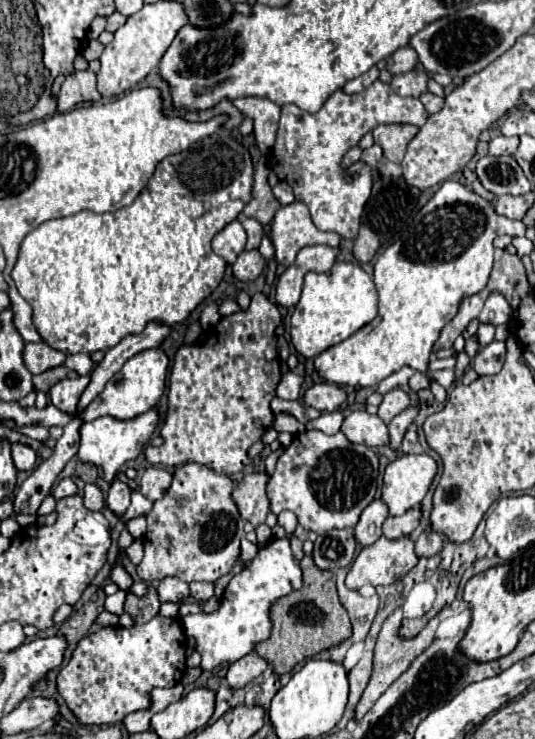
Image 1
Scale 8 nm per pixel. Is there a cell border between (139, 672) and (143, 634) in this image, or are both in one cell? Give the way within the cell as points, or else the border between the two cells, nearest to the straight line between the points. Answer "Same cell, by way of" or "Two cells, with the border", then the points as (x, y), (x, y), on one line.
Same cell, by way of (137, 653)

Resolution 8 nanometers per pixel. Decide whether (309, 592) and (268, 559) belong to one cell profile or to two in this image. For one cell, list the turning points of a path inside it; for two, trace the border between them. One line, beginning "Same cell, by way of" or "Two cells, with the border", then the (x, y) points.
Two cells, with the border (270, 612), (272, 605), (278, 599), (284, 598), (284, 595), (292, 594), (292, 591), (300, 590), (300, 587), (302, 587), (303, 573), (299, 562)

